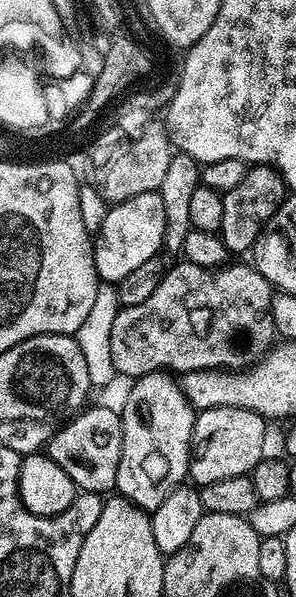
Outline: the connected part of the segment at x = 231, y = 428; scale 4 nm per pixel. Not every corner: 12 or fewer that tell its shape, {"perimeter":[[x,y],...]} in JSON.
{"perimeter":[[211,407],[192,430],[197,488],[251,473],[264,458],[264,416]]}

